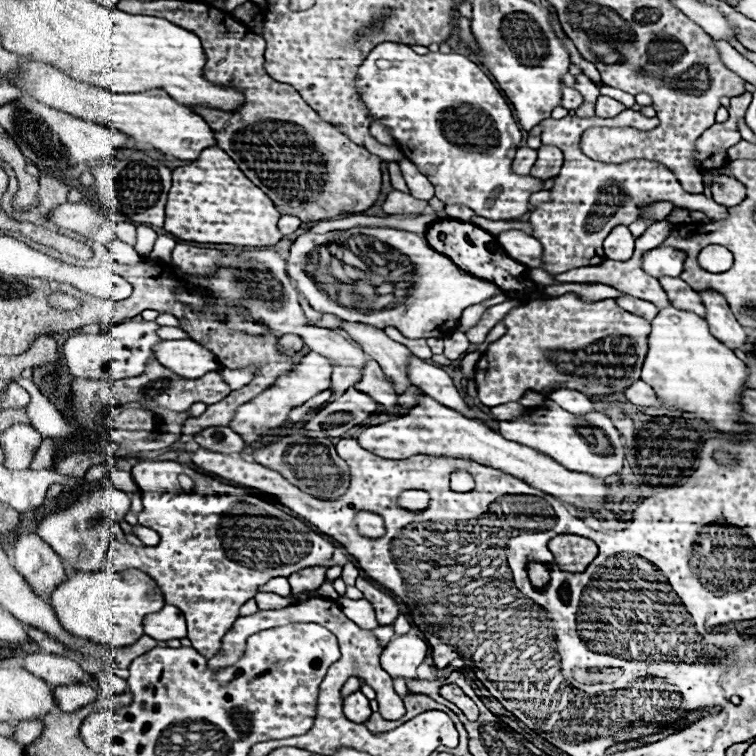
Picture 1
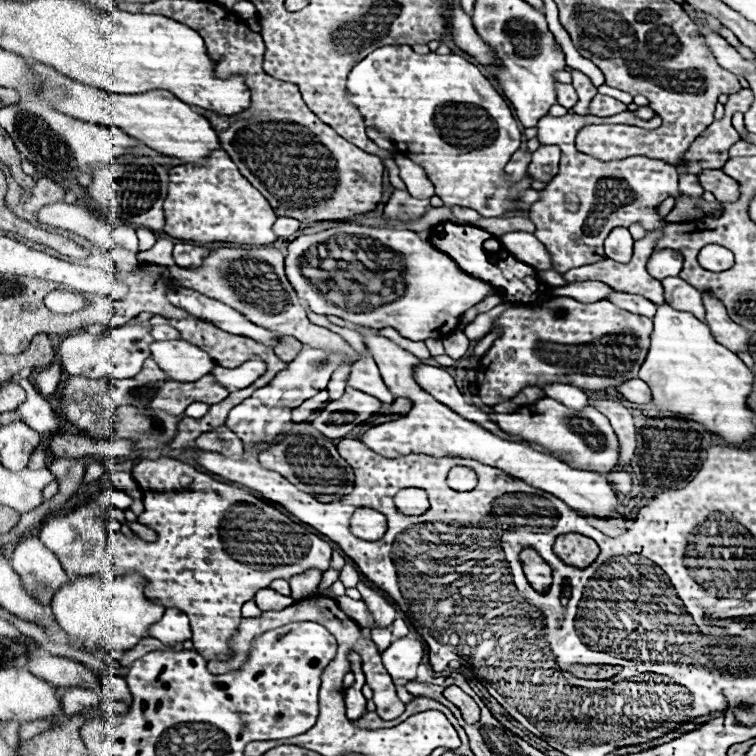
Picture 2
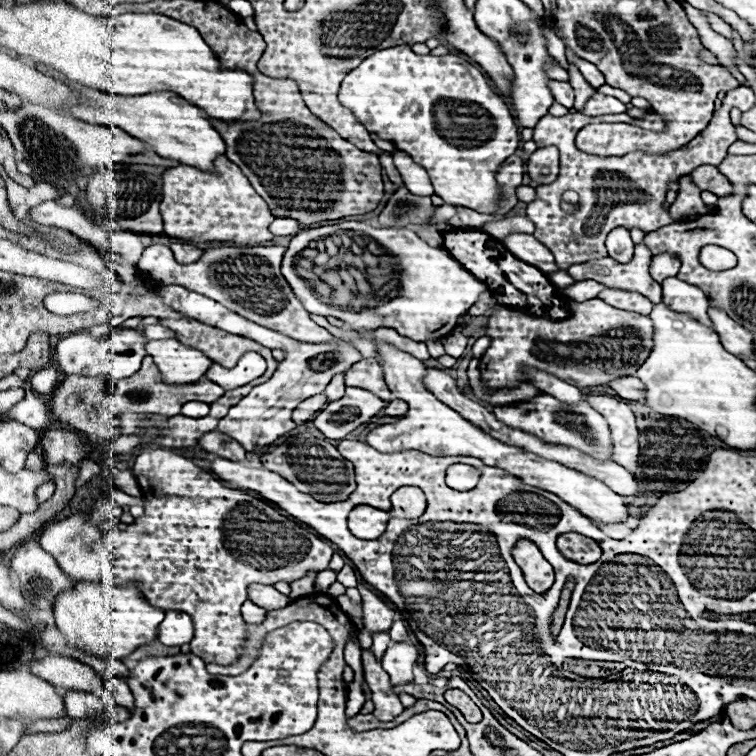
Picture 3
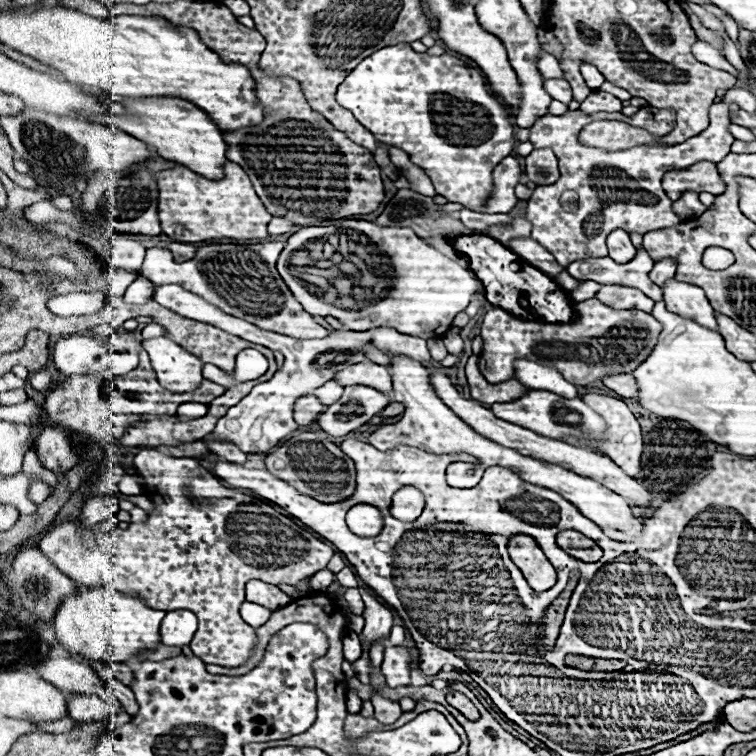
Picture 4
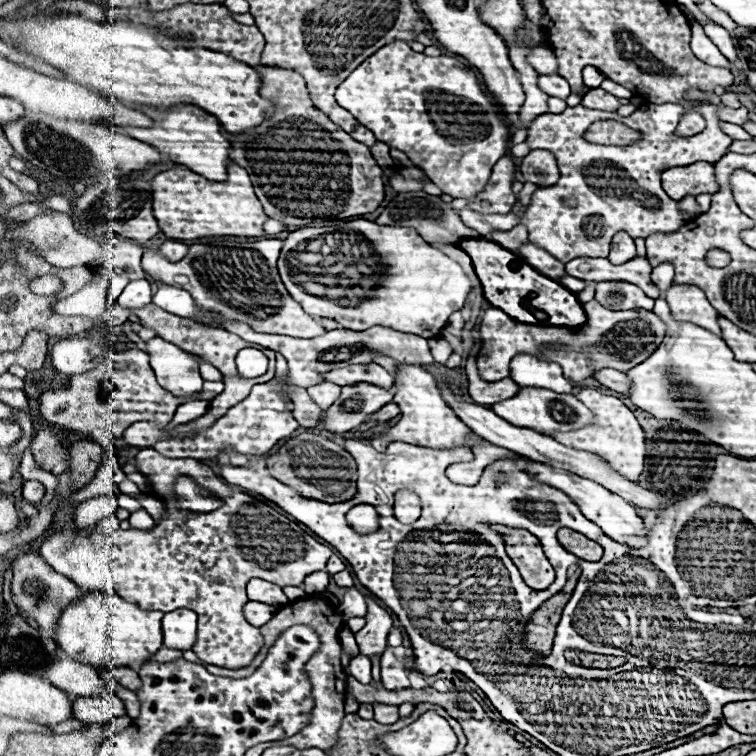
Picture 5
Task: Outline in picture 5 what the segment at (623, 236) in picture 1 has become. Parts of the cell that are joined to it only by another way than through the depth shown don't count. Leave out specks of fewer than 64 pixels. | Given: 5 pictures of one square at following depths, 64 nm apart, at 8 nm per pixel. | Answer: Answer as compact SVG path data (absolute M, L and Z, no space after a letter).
M618 232L618 234L612 238L608 260L610 260L612 264L626 264L626 260L632 260L634 256L636 256L634 240L632 240L626 232Z

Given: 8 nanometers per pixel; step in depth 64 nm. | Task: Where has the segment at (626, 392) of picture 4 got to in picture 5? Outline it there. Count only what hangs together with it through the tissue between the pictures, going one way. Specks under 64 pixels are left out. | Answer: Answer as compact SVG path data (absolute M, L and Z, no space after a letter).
M600 368L598 372L594 372L594 378L600 384L608 386L610 390L616 390L616 392L622 392L622 394L626 394L630 390L630 378L624 372L620 372L620 370Z

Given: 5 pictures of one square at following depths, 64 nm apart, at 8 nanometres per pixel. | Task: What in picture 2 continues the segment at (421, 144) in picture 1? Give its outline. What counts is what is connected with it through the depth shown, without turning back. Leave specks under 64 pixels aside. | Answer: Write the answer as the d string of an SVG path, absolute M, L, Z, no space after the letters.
M406 44L382 46L354 66L346 84L346 98L358 108L364 124L382 132L394 142L398 152L420 164L436 186L436 196L440 196L446 206L472 208L484 218L496 218L518 210L520 192L530 188L532 178L510 182L504 178L504 166L514 150L520 148L522 132L506 100L494 90L490 80L474 64L466 62L458 54L416 54Z

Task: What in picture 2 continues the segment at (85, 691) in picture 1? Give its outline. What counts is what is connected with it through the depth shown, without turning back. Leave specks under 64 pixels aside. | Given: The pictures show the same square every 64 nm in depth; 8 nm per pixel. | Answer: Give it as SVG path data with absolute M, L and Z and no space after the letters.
M62 688L58 690L60 694L60 702L62 702L62 710L68 716L74 716L78 712L90 710L94 706L100 706L100 698L94 690L86 690L86 688Z

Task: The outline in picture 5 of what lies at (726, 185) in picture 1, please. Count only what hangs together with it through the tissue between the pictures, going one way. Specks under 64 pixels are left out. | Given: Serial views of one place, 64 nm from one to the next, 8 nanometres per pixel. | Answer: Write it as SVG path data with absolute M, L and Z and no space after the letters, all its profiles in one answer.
M696 162L692 166L668 168L662 174L662 188L672 200L718 192L718 184L714 180L714 164Z

